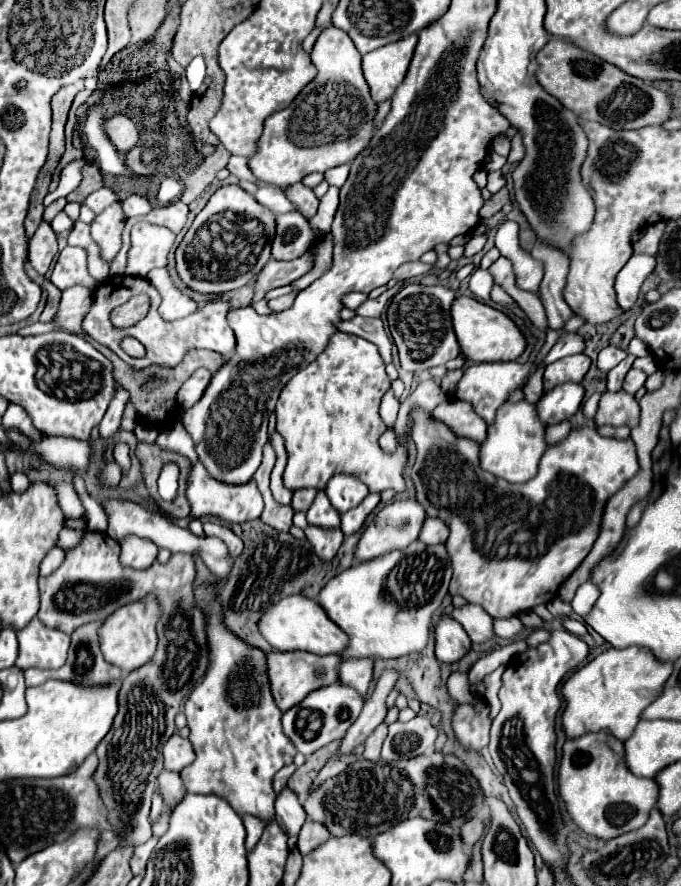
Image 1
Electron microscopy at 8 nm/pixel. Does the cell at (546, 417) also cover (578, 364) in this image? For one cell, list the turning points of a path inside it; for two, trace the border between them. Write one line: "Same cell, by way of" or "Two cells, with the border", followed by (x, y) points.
Two cells, with the border (545, 391), (551, 390), (554, 386), (559, 386), (560, 384), (580, 383)

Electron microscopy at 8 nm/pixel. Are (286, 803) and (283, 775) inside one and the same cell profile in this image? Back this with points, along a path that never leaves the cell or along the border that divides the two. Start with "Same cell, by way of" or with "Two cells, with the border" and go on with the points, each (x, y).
Two cells, with the border (277, 796), (280, 794), (280, 792), (282, 792), (284, 787), (287, 787)

